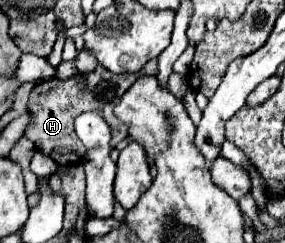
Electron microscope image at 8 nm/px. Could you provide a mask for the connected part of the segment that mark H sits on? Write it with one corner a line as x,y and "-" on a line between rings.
97,65
91,73
75,75
71,79
67,79
67,81
61,81
61,79
53,77
53,79
49,79
49,83
47,81
37,83
33,87
33,91
29,95
29,103
27,103
29,125
25,129
25,137
31,139
37,145
37,149
47,153
59,165
79,163
81,157
85,155
85,147
77,139
73,123
81,113
95,111
111,125
113,147
115,147
119,141
127,139
127,133
125,133
125,125
113,115
113,107
117,105
117,101
121,99
121,95
125,93
125,89
129,89
129,85
133,81
137,81
137,73
121,73
121,75
117,75
117,73
111,73
109,69
105,69
103,65

